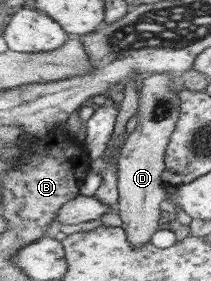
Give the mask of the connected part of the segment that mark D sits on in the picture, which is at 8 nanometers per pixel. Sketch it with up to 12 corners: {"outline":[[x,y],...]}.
{"outline":[[177,73],[145,75],[121,149],[117,213],[132,246],[165,221]]}

